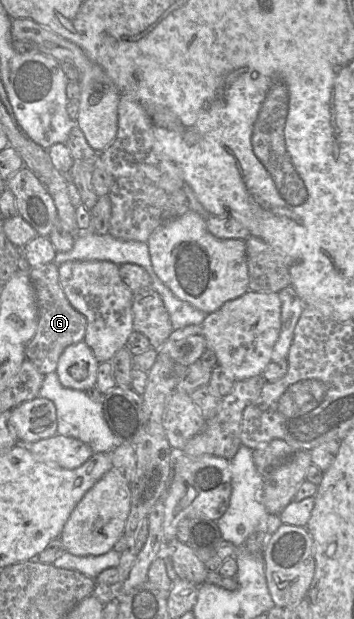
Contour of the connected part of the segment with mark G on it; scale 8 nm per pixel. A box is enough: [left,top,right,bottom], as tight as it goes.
[25,262,86,375]

